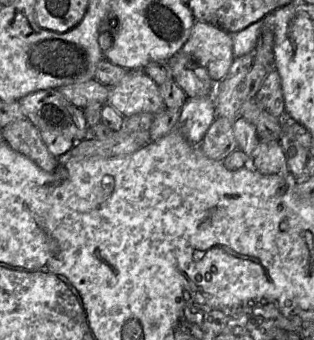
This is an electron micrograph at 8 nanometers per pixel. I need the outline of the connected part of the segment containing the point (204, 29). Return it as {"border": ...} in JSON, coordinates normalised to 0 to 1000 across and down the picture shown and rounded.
{"border":[[[621,62],[605,106],[573,147],[656,206],[682,247],[710,235],[745,179],[732,97],[646,62]]]}

